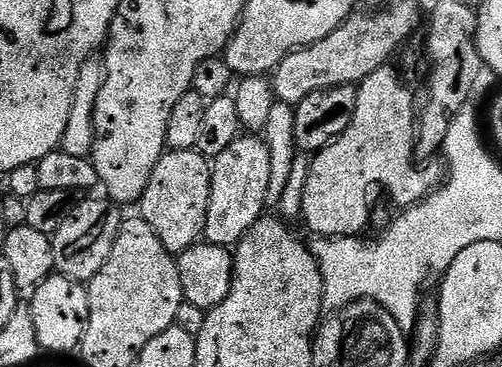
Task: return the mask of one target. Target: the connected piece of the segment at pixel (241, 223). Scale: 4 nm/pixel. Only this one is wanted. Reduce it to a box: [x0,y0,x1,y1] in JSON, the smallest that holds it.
[203,135,271,247]

